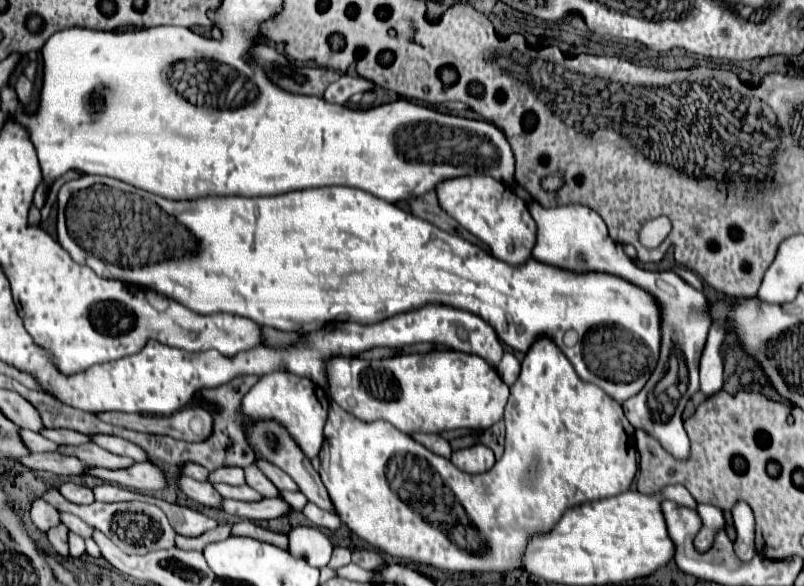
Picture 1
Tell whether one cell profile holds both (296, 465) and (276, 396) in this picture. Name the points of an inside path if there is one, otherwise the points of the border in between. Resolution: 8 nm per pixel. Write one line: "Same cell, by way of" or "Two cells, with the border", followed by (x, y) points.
Two cells, with the border (246, 436), (248, 426), (264, 420), (276, 421), (279, 425), (282, 425), (284, 430), (287, 430), (290, 440), (301, 448), (304, 458), (311, 460)

